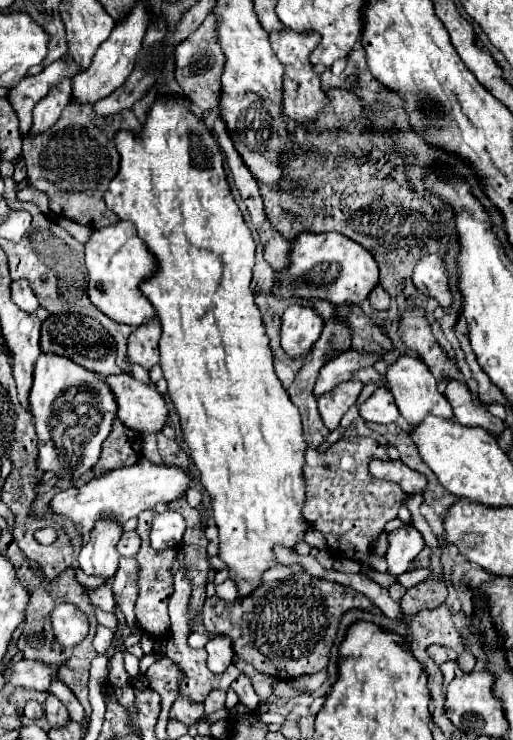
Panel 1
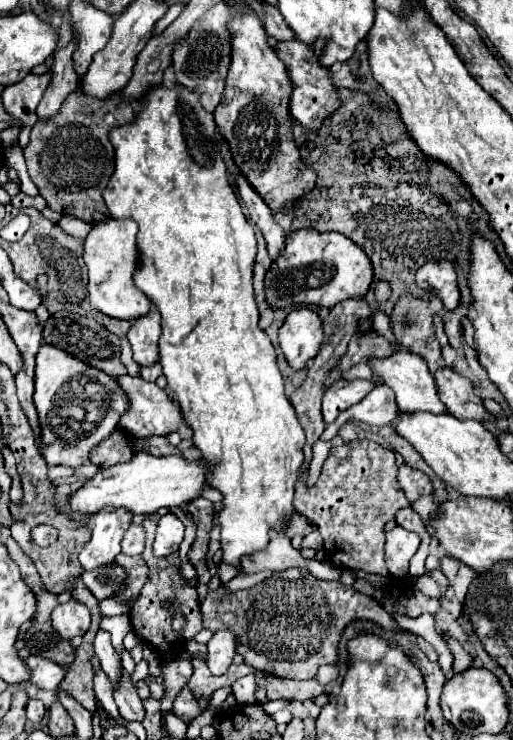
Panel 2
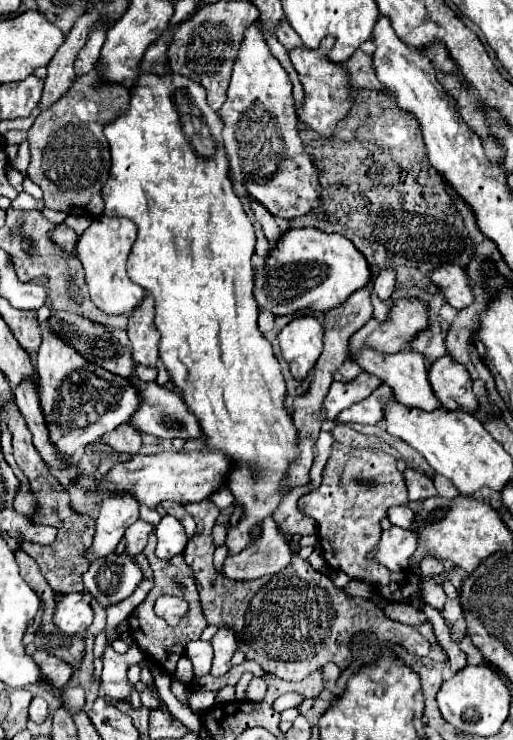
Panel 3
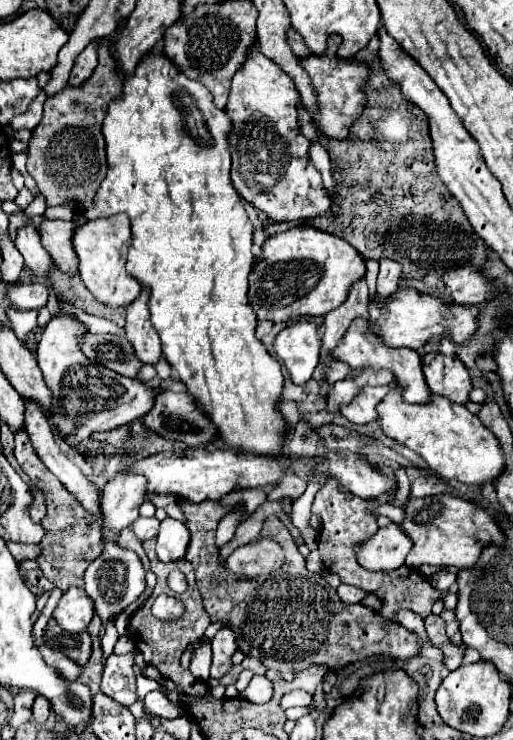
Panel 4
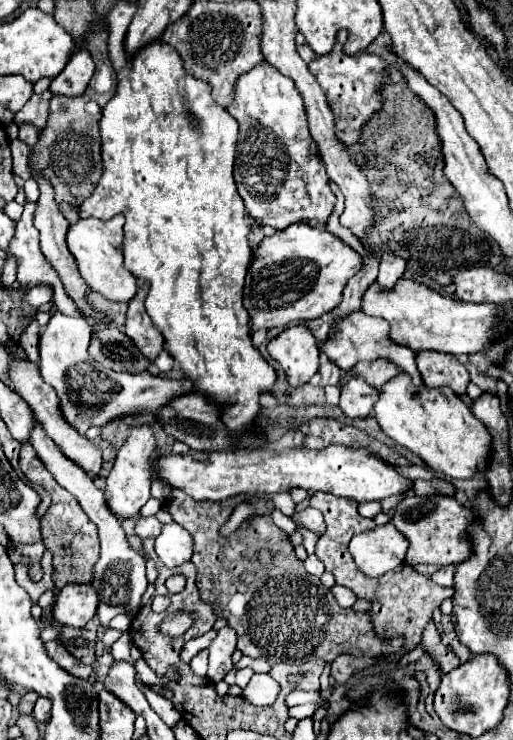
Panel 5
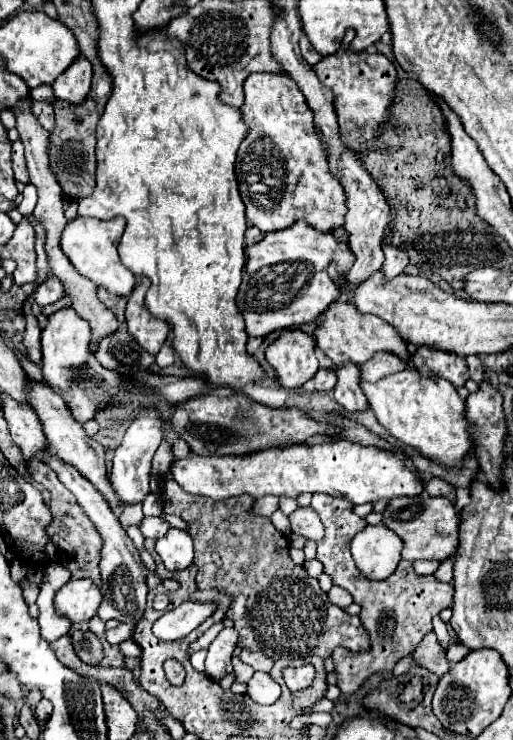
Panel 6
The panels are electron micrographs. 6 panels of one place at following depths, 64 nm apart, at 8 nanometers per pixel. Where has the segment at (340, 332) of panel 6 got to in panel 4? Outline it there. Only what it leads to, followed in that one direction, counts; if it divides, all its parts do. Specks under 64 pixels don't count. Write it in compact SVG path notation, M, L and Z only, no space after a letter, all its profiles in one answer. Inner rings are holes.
M358 318L350 324L350 330L344 334L342 342L338 342L338 346L334 348L334 358L340 362L346 362L350 368L386 368L392 370L396 374L396 384L404 388L404 400L410 404L420 404L420 402L428 402L430 398L430 390L424 382L424 374L422 374L422 358L416 350L410 348L390 348L386 346L378 336L372 336L374 332L370 332L370 320Z

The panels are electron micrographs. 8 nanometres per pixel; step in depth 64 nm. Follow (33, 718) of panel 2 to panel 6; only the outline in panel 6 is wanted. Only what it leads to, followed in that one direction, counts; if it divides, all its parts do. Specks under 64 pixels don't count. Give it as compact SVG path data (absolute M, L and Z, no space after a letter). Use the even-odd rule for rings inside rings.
M42 698L40 700L40 704L36 706L36 718L38 718L38 722L40 724L44 724L48 718L50 718L50 714L52 714L52 704L50 704L50 700L46 700L46 698Z

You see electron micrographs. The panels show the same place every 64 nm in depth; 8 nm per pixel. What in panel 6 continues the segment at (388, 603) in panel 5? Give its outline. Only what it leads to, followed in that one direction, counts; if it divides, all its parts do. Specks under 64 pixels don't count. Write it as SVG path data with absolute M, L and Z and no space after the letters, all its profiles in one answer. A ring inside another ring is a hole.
M314 494L310 506L318 512L326 530L324 540L318 542L316 558L322 562L324 574L332 578L332 584L348 590L354 602L362 608L358 616L370 634L370 652L352 654L346 648L336 648L332 654L338 676L338 688L344 694L356 694L366 678L370 678L374 672L392 670L398 660L408 656L420 644L420 640L428 632L432 632L432 618L438 616L444 608L452 608L454 588L452 584L438 582L434 574L428 576L416 574L412 564L406 560L400 562L398 570L388 580L376 582L364 578L352 560L350 542L368 522L352 512L350 502L340 498L330 498L326 494Z

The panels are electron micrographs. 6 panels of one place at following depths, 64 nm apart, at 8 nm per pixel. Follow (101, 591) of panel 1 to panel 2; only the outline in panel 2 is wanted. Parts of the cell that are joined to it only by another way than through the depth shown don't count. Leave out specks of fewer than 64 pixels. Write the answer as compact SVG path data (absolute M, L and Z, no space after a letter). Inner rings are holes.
M108 600L108 602L100 602L100 610L104 616L122 616L130 612L130 606L134 604L134 600L130 602L118 602L118 600Z

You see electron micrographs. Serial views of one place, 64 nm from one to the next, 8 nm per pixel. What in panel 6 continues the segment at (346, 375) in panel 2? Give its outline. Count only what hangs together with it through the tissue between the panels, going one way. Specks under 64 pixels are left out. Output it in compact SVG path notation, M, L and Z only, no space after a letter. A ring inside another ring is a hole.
M320 368L314 376L314 384L316 384L316 390L318 392L326 392L326 390L332 390L336 386L336 374L328 368Z

